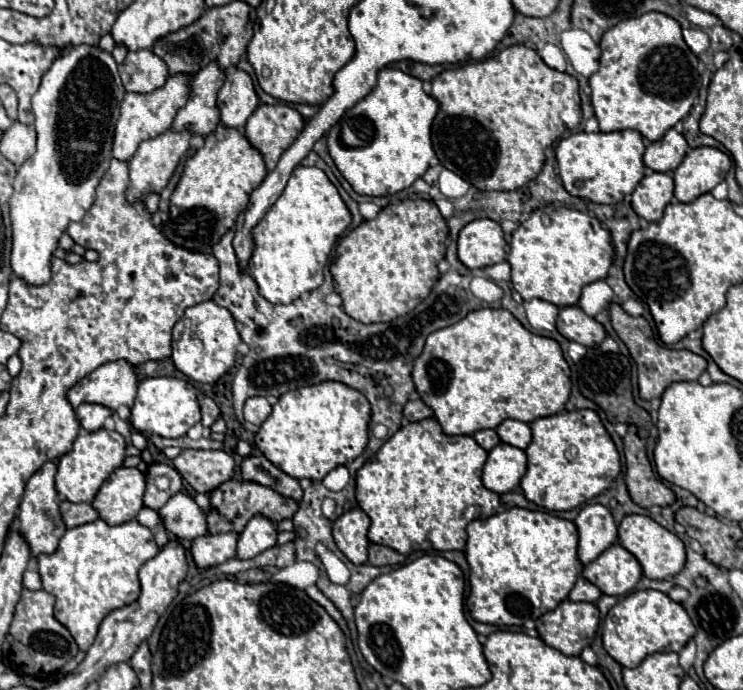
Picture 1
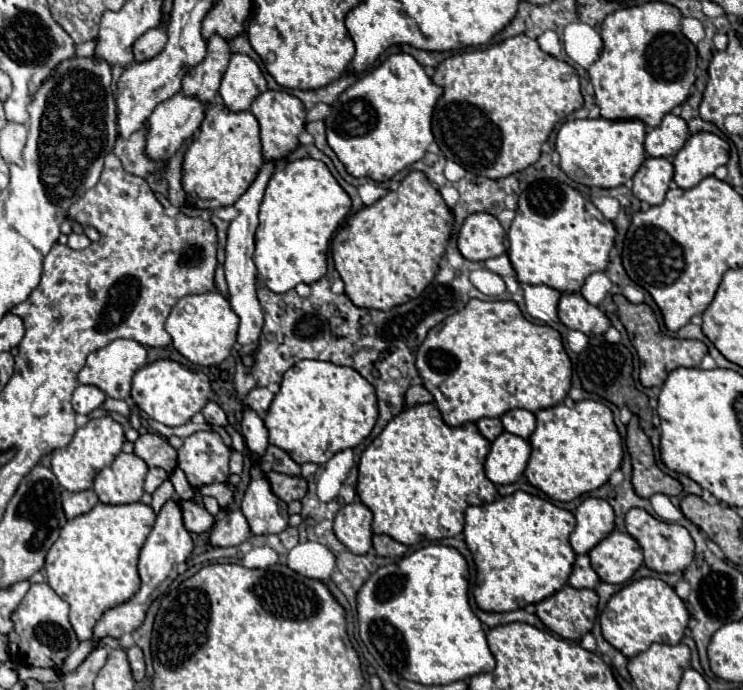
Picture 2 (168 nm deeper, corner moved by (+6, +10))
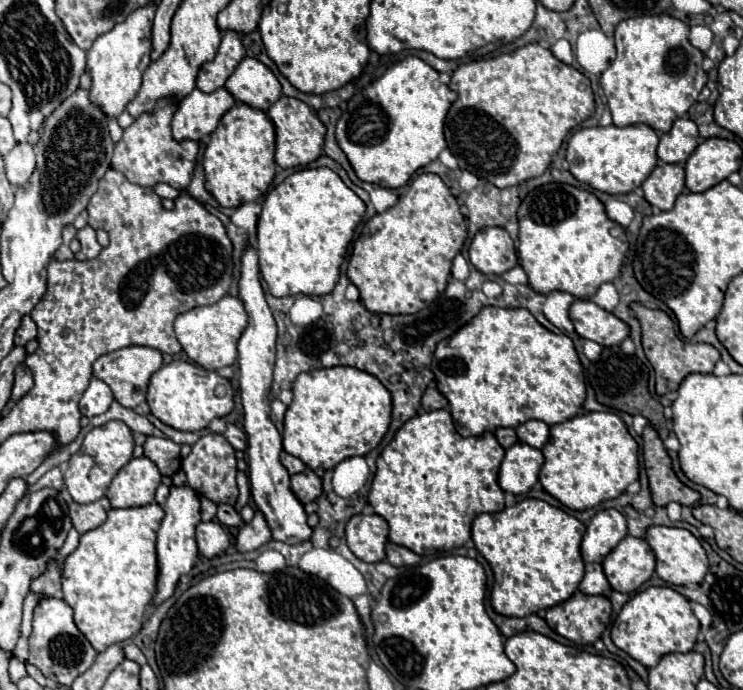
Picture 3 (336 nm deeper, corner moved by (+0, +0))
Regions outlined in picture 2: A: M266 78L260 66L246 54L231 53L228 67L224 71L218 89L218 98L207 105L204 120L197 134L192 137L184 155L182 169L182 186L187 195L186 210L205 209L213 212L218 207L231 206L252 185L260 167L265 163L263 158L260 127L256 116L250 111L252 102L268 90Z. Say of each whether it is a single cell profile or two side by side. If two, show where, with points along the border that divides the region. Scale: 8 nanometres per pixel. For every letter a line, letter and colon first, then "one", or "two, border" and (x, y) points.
A: two, border (219, 98), (232, 111), (241, 111), (243, 109), (249, 111)

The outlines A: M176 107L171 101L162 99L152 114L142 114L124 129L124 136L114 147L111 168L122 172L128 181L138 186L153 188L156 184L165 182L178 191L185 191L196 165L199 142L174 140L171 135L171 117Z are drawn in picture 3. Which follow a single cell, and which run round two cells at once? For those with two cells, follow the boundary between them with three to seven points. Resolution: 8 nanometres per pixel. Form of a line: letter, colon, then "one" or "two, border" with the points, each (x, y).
A: one

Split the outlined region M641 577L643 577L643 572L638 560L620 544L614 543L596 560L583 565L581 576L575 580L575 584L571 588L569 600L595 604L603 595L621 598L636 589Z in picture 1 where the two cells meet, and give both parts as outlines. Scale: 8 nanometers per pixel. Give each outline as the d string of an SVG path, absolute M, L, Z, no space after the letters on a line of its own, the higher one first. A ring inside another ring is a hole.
M614 543L596 560L583 565L581 576L599 588L603 595L621 598L636 589L643 572L633 554Z
M579 576L571 588L569 600L572 602L590 602L595 604L603 596L603 592L594 584L591 584L585 577Z

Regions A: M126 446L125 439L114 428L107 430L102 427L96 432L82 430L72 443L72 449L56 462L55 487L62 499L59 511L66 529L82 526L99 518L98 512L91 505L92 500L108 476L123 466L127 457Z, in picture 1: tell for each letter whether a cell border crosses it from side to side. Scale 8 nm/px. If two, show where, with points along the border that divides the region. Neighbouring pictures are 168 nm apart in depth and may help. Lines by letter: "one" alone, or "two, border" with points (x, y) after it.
A: two, border (62, 500), (64, 498), (72, 502), (90, 503)

